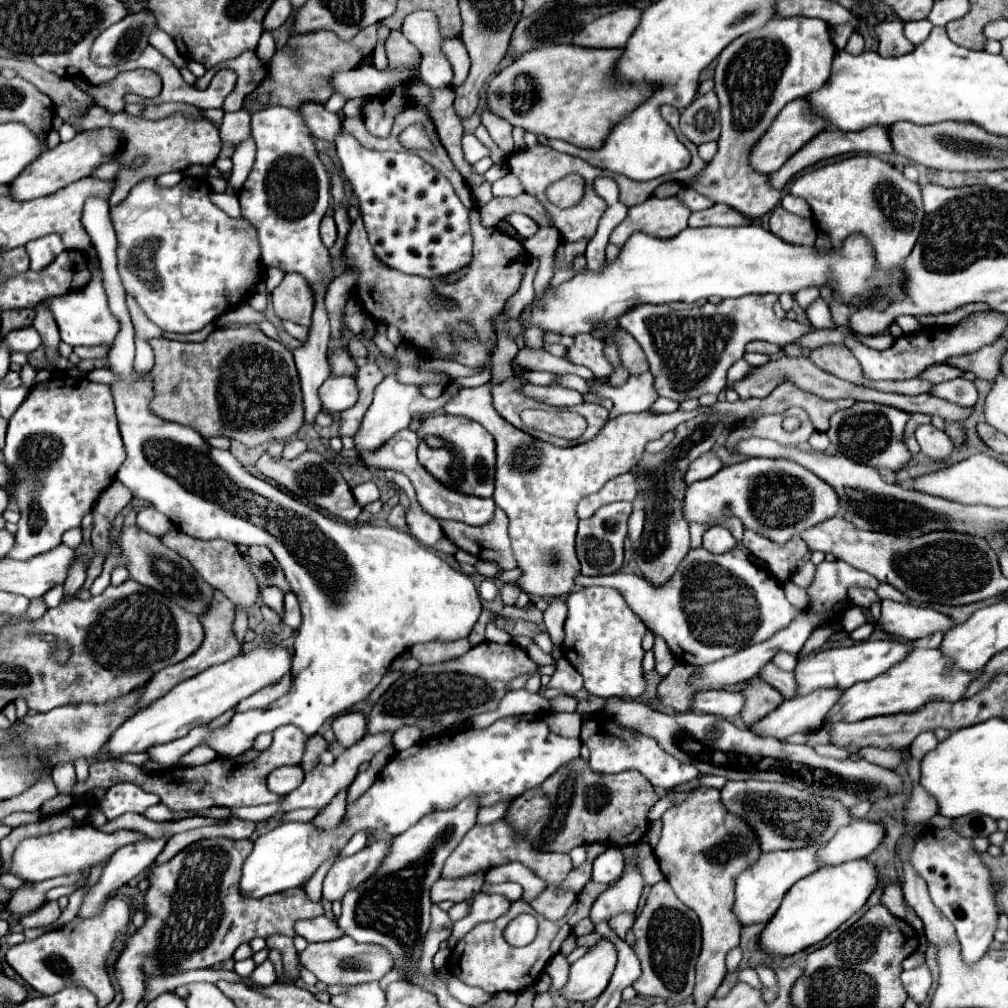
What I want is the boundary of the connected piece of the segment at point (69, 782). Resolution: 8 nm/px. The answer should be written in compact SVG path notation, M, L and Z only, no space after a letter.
M65 762L63 766L55 766L51 772L51 778L59 791L63 794L70 794L75 784L75 767L73 762Z

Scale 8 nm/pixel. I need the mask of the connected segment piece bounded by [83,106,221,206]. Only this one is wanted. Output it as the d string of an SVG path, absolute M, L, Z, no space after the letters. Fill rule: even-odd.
M91 106L89 114L83 120L83 128L85 130L99 130L99 128L113 128L117 132L121 132L123 136L123 146L117 154L117 162L121 164L117 176L113 178L115 186L113 192L109 196L109 204L115 206L119 204L127 192L143 178L147 176L161 176L165 172L173 172L173 170L185 170L193 164L201 164L201 166L209 166L215 162L215 158L221 152L221 140L219 140L219 132L217 126L201 120L201 118L191 118L189 114L181 114L175 112L163 120L145 120L145 118L137 118L131 116L127 112L119 112L119 114L109 114L107 110L99 108L99 106ZM137 158L143 158L141 166L133 166L133 162Z

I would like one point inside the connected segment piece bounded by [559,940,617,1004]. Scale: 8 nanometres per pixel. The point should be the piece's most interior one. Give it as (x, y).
(589, 976)

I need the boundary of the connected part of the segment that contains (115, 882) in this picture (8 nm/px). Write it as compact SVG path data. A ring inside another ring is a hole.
M167 836L161 838L145 838L145 842L135 842L129 846L123 846L113 854L113 858L107 862L101 880L87 892L79 916L89 918L95 916L103 902L121 886L125 886L129 880L143 874L151 862L157 858L157 854L163 850L167 842Z

